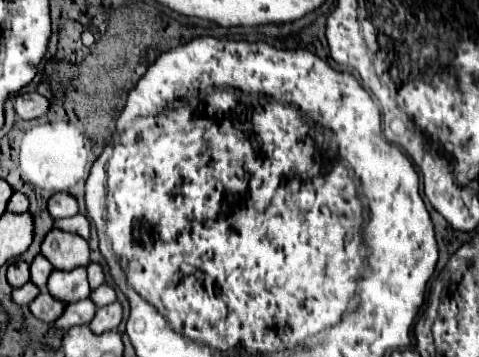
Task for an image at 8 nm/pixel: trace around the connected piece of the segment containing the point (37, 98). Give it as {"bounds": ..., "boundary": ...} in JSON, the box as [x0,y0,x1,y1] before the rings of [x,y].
{"bounds":[16,91,50,119],"boundary":[[[22,91],[16,95],[16,115],[22,119],[36,119],[46,115],[50,109],[50,101],[36,91]]]}

